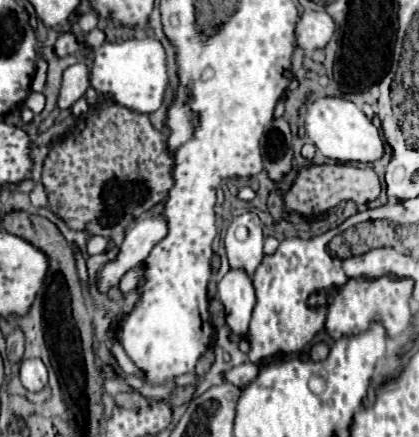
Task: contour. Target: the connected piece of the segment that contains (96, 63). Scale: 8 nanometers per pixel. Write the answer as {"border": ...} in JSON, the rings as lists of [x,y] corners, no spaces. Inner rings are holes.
{"border":[[[127,38],[121,42],[105,42],[95,50],[91,68],[91,86],[101,94],[111,94],[113,100],[133,112],[151,114],[161,108],[165,90],[169,86],[167,54],[163,44],[153,38]]]}

